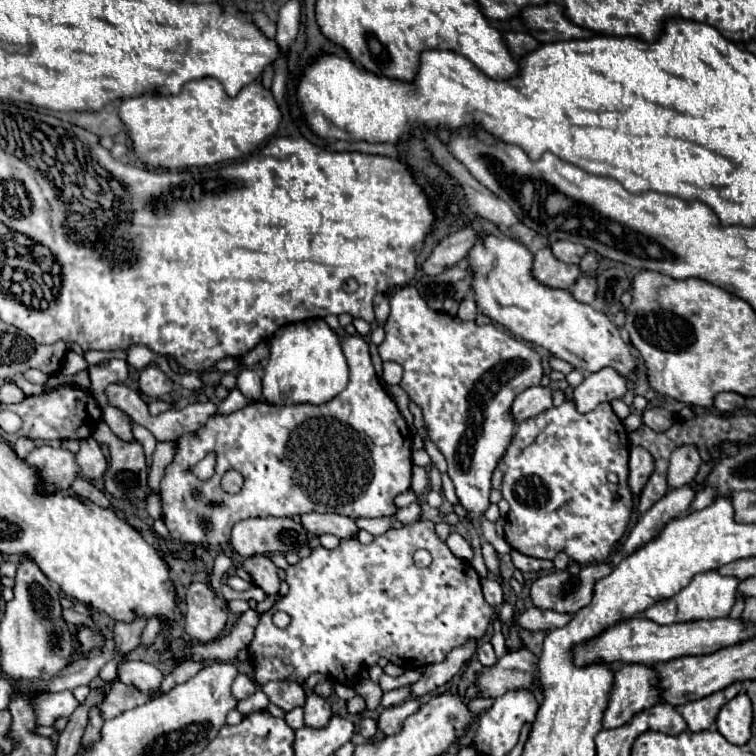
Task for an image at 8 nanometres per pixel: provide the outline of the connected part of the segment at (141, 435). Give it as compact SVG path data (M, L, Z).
M133 424L133 434L135 434L135 440L143 446L147 466L151 466L151 454L153 454L153 450L155 450L157 440L153 438L153 434L151 434L145 426L137 426L137 424Z

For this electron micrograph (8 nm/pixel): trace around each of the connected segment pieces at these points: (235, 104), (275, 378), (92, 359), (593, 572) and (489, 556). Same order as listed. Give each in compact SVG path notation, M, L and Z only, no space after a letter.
M201 78L187 82L175 96L141 94L137 98L127 98L119 106L119 118L125 122L133 140L135 154L141 162L149 164L151 168L161 166L167 170L179 170L187 166L211 166L251 154L253 150L257 150L257 146L261 146L269 136L277 132L281 124L281 110L277 106L277 100L273 98L273 92L267 90L261 80L253 80L249 86L241 88L235 98L231 98L215 78Z
M323 318L279 328L271 340L271 356L263 374L261 400L271 404L325 404L349 384L349 366L337 334Z
M89 350L89 351L85 351L83 356L89 364L97 364L101 361L110 360L113 358L126 360L126 354L121 350L117 350L117 351Z
M589 564L583 566L579 574L555 570L547 576L541 576L531 586L533 606L539 610L575 614L593 598L593 584L609 572L609 564Z
M483 542L481 544L481 554L483 554L483 560L485 560L485 566L489 568L489 572L493 574L499 574L499 558L497 558L497 552L491 544Z

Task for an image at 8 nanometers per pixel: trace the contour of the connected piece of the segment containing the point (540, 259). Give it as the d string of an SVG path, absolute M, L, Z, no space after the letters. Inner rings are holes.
M543 248L535 254L533 276L551 288L571 288L581 276L581 268L579 264L557 260L549 248Z

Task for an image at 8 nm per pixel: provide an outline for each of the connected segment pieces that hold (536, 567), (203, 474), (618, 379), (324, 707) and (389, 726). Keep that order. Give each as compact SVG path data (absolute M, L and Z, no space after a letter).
M511 552L513 564L517 570L521 572L541 572L541 570L553 570L553 562L551 560L539 560L539 558L531 558L525 556L521 552Z
M210 453L207 455L203 460L198 462L191 471L200 479L200 480L207 480L211 478L214 474L215 468L215 455Z
M601 368L595 374L589 374L583 384L575 388L573 400L579 412L591 412L601 402L611 402L623 398L627 392L627 380L613 368Z
M315 692L307 696L303 710L305 725L312 728L323 728L329 722L329 716L333 712L331 704Z
M409 698L409 700L405 700L403 704L397 704L397 706L387 708L387 710L379 716L377 724L379 724L379 728L389 736L389 734L393 734L393 732L399 732L399 730L403 728L405 718L411 716L411 714L415 714L419 708L421 708L421 700L419 700L419 698Z

